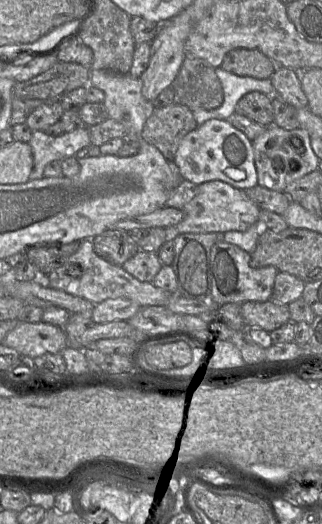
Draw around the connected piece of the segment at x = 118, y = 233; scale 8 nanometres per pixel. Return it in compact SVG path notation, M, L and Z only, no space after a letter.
M107 229L91 240L98 256L118 266L122 266L139 250L129 232L119 229Z

